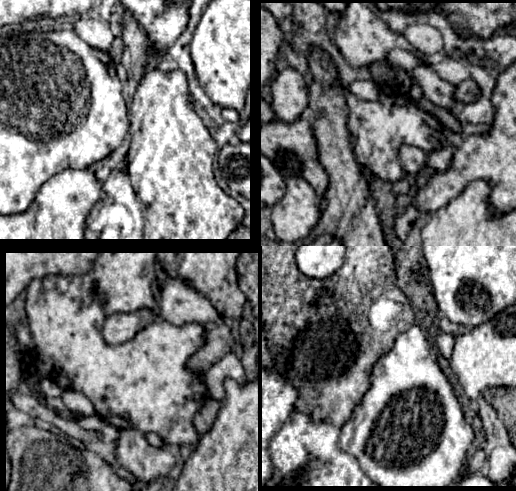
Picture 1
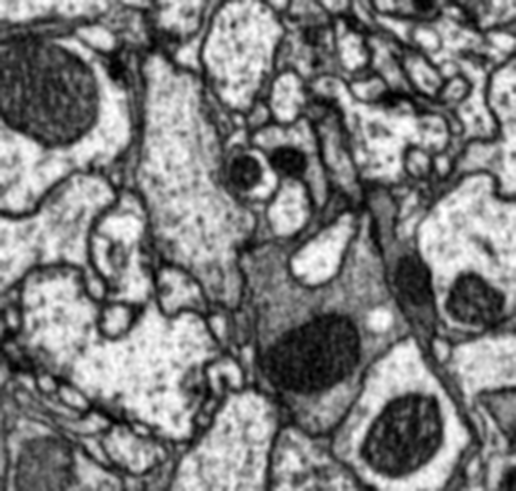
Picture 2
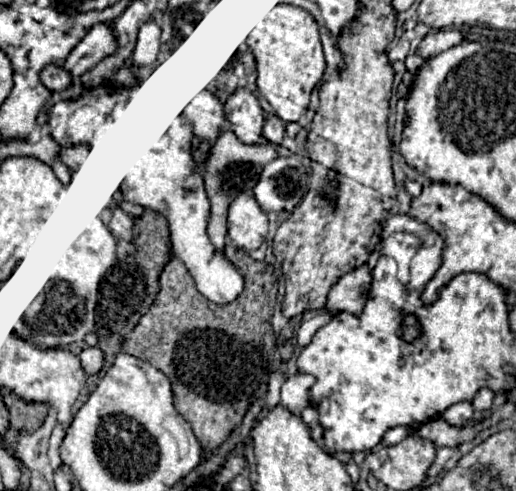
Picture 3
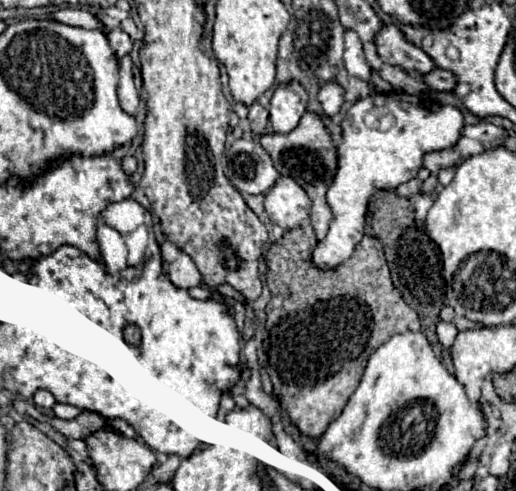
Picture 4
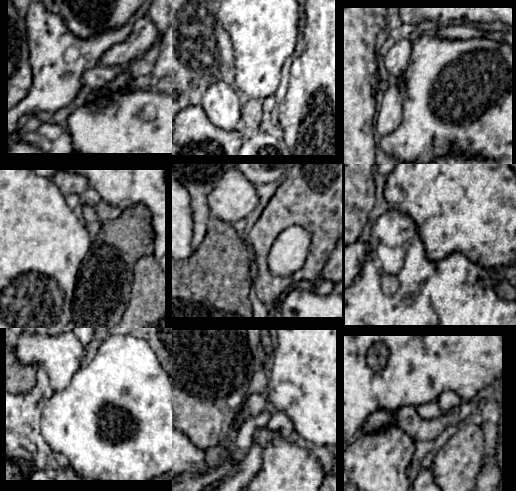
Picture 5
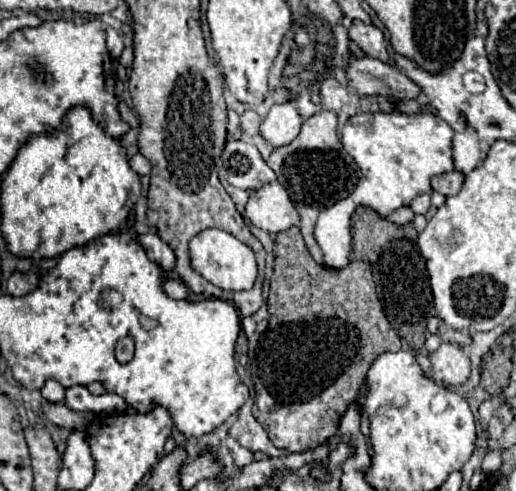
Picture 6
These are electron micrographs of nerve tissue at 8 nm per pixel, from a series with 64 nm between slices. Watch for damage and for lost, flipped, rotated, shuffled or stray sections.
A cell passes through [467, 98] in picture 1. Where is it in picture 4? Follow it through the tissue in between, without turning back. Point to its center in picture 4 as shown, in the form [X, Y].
[441, 81]

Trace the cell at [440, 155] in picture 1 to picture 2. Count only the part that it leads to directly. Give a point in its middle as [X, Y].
[443, 168]

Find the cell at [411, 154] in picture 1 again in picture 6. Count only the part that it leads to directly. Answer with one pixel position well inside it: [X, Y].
[449, 185]

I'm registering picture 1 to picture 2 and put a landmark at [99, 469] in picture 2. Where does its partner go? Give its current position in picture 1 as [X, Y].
[105, 476]

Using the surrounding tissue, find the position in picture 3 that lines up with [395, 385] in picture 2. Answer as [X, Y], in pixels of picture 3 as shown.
[136, 397]

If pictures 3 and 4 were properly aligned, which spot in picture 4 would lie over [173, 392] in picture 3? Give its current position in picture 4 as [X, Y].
[365, 370]

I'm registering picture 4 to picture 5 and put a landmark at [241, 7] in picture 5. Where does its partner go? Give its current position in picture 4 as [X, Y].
[269, 11]

